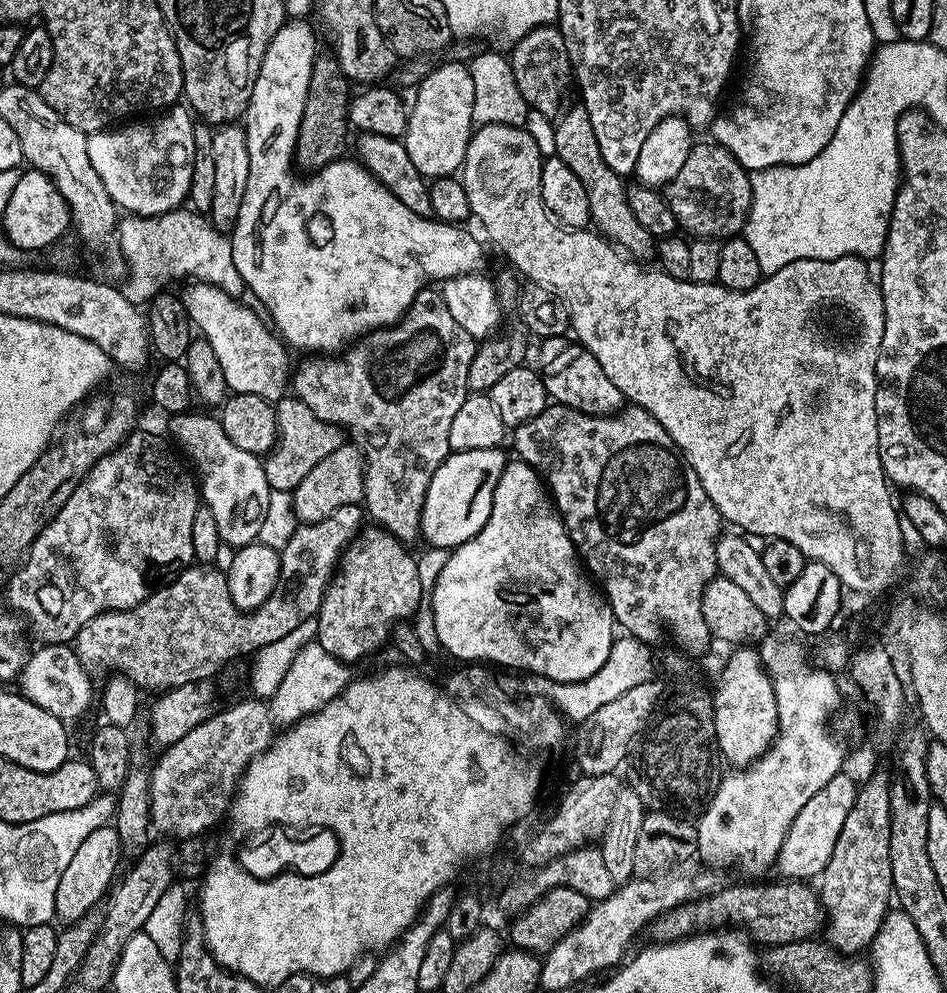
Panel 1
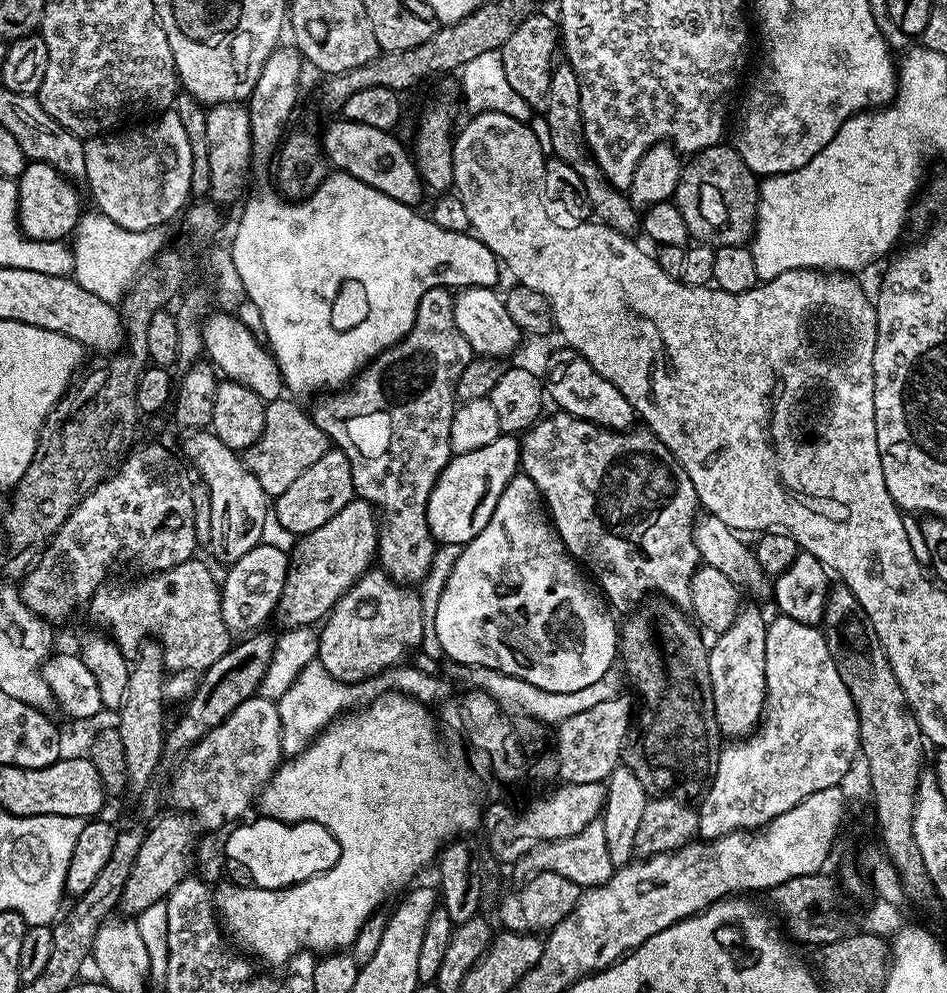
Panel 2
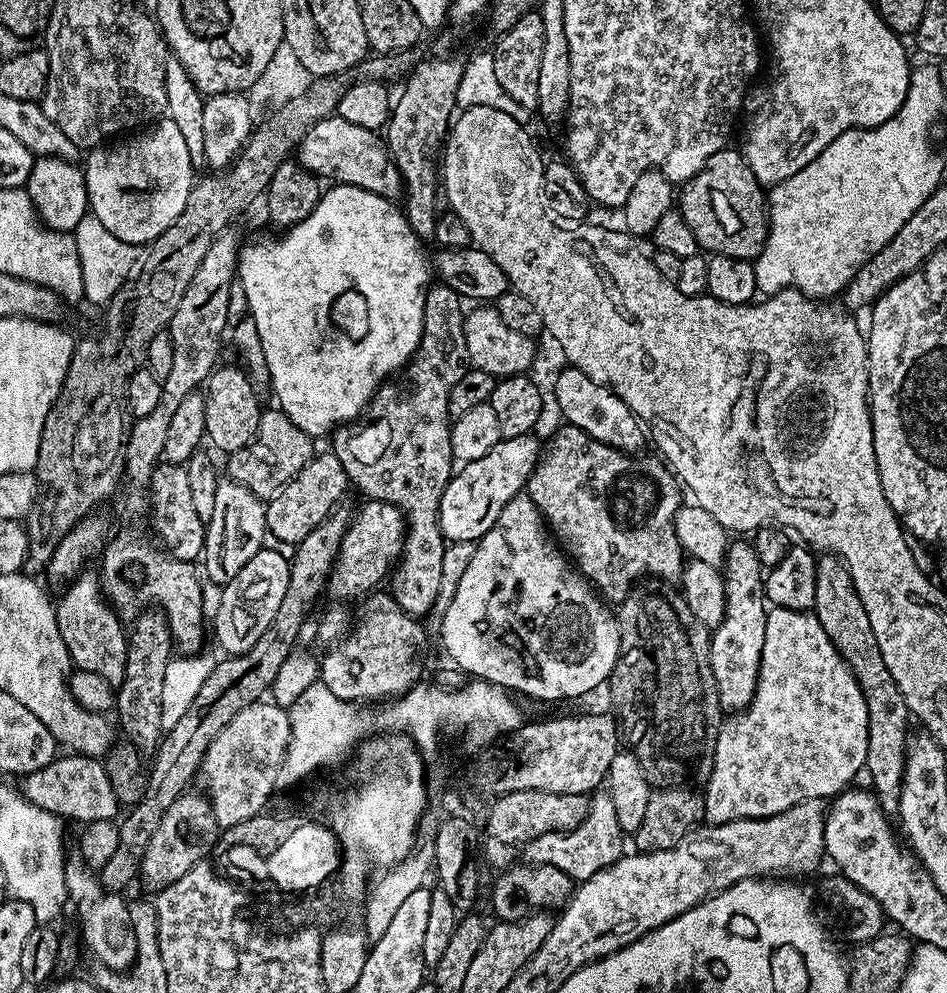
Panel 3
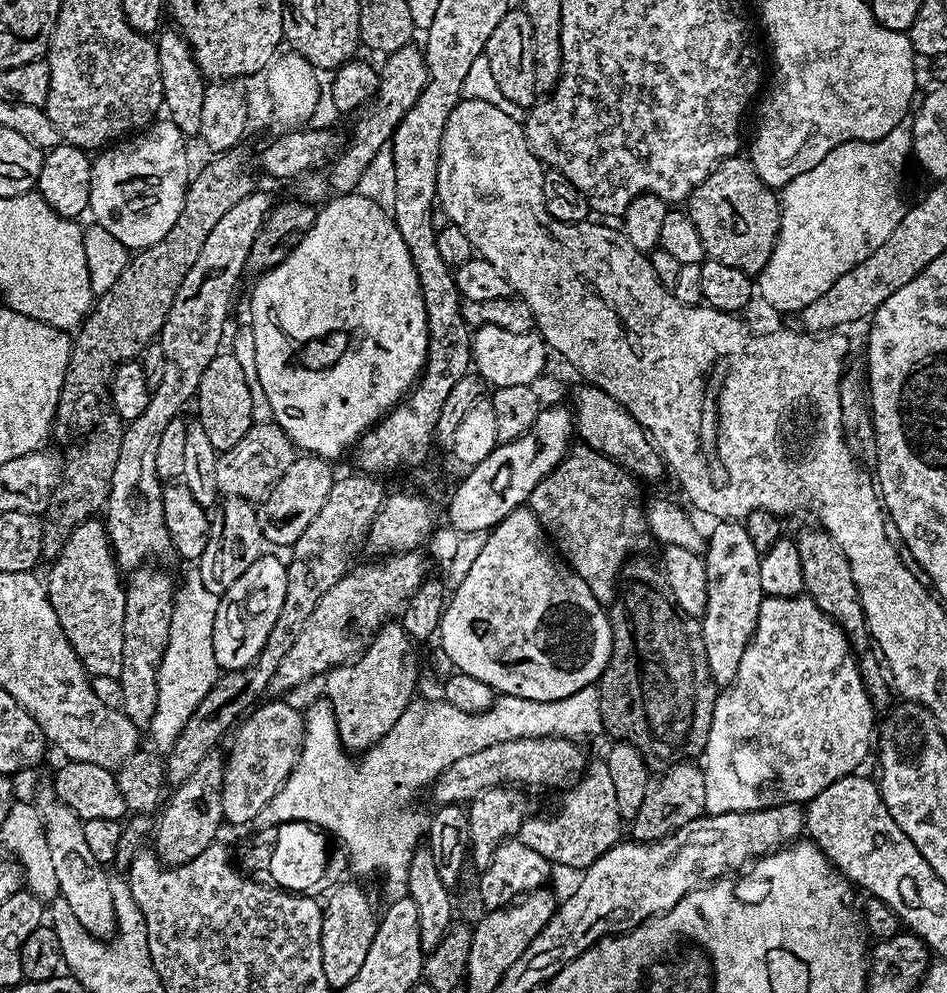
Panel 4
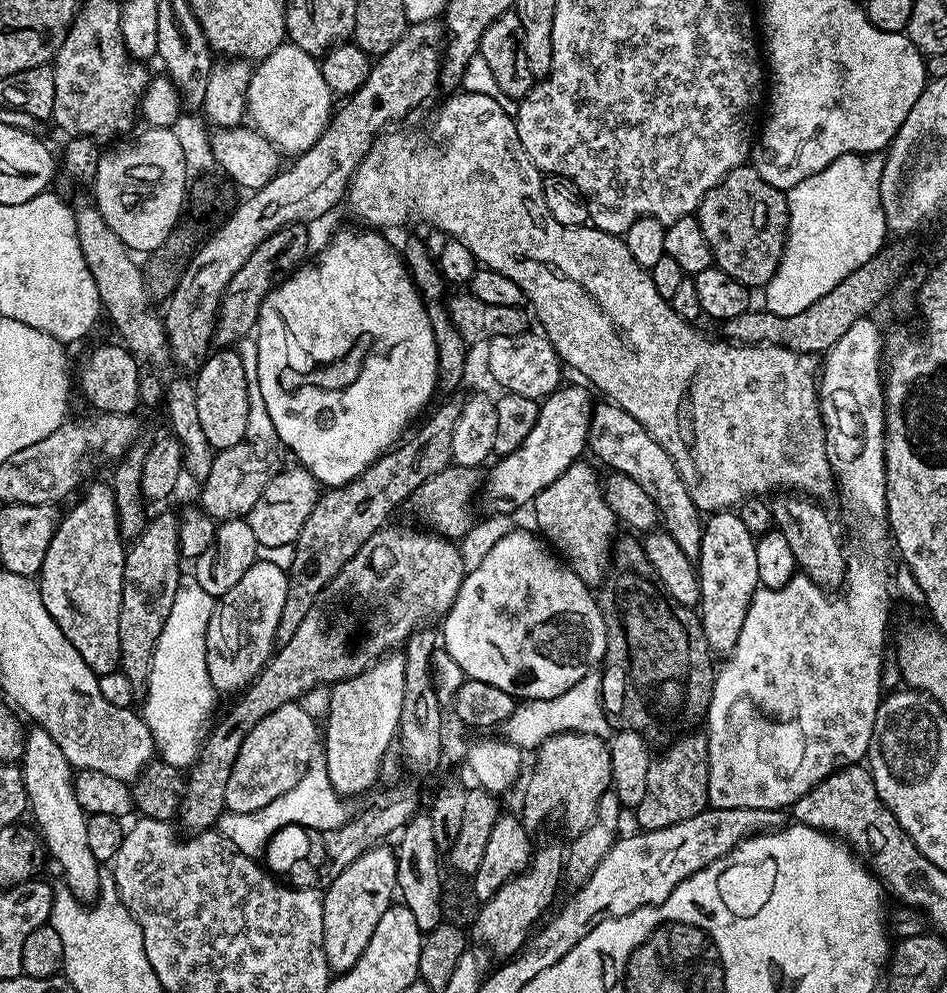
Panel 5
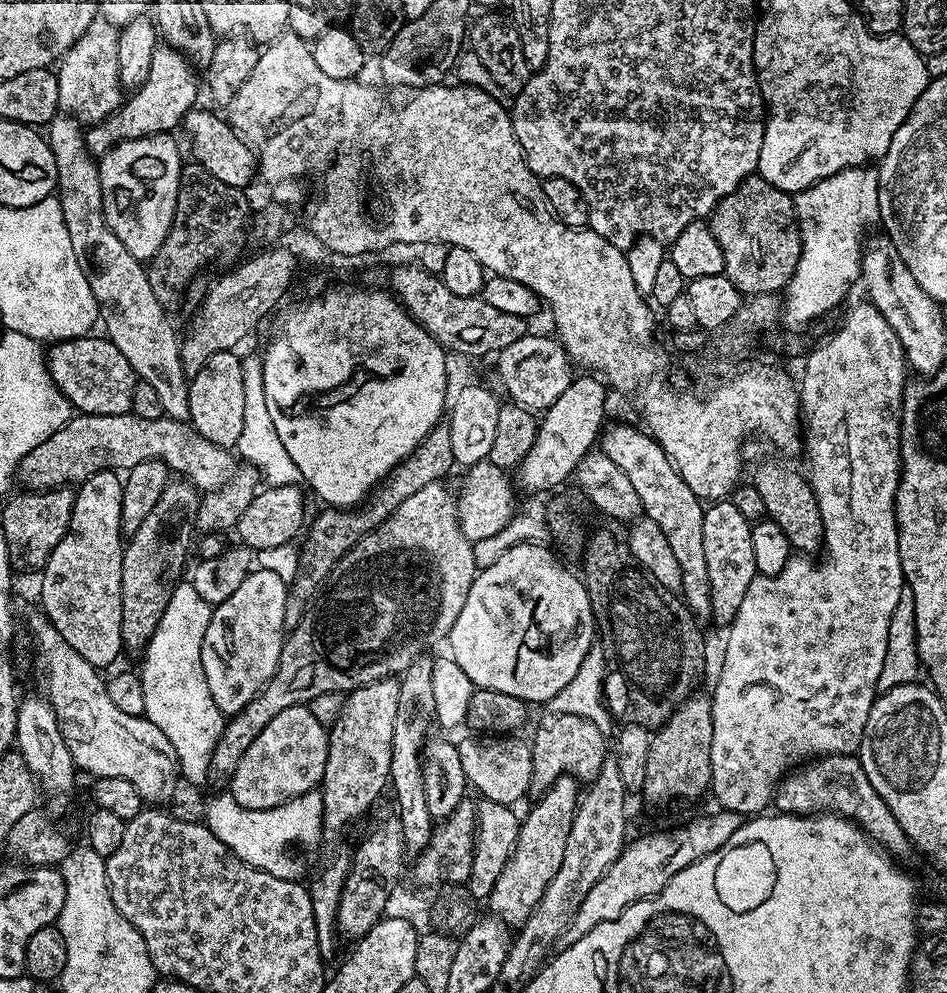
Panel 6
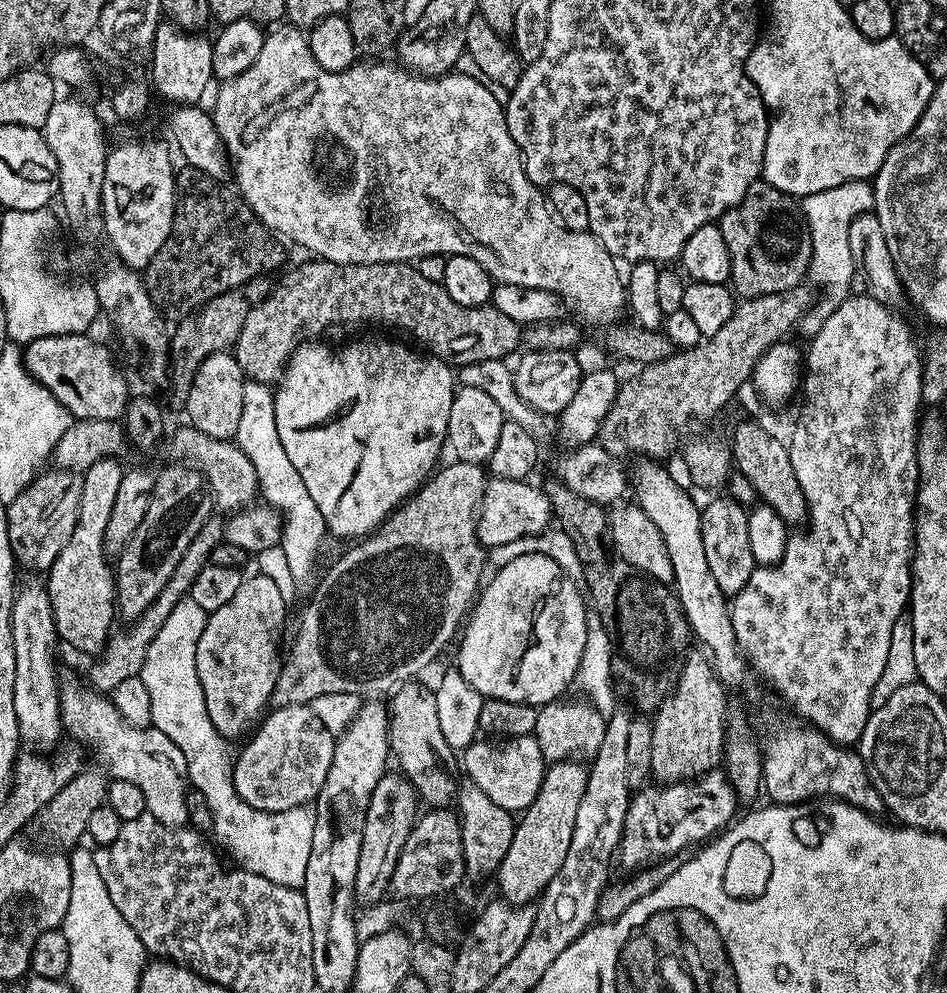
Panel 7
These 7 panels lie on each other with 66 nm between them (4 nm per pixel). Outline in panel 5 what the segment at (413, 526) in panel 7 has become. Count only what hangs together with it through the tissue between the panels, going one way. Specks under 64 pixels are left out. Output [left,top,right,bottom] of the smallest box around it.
[178,527,465,833]

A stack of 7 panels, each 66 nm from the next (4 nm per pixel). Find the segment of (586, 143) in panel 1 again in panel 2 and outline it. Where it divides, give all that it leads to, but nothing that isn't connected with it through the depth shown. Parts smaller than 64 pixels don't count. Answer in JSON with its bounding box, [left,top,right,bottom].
[542,62,642,234]

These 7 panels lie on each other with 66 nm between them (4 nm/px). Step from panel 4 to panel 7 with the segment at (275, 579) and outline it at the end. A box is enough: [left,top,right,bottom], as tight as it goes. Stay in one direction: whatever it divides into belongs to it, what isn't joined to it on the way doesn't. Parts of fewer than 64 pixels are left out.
[196,574,286,738]

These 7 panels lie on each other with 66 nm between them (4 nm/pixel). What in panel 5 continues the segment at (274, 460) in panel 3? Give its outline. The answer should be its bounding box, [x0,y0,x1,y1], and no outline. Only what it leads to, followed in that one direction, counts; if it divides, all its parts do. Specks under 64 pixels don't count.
[198,442,273,522]

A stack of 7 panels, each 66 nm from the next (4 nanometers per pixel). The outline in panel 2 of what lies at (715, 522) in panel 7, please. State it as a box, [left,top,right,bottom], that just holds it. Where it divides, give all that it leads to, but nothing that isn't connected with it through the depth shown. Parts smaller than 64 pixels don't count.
[708,607,768,738]

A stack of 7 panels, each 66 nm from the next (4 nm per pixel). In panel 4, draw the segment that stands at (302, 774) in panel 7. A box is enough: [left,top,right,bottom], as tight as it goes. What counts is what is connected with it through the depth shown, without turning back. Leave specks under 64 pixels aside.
[220,698,304,825]

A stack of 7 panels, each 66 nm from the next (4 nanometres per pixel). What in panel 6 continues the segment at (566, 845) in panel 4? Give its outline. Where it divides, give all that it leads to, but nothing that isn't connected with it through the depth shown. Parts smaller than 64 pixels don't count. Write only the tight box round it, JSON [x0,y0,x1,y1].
[530,713,610,794]

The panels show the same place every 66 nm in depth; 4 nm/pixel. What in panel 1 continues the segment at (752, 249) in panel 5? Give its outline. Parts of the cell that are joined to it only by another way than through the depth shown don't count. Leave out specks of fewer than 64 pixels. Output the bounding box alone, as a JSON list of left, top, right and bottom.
[663,142,752,238]

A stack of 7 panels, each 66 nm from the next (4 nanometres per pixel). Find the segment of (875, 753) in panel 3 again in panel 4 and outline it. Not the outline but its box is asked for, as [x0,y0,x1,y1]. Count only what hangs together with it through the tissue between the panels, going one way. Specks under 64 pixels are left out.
[794,526,894,709]

